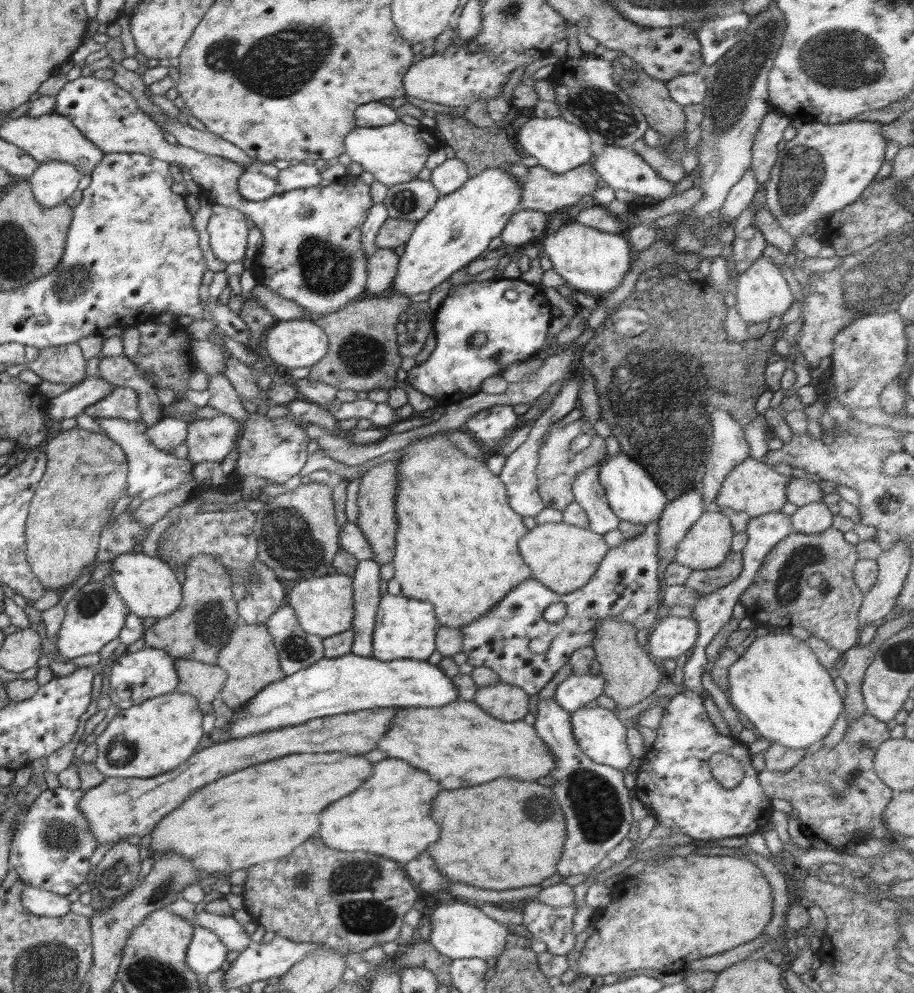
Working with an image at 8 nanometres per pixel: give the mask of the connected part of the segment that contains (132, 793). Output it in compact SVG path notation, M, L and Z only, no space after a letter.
M376 707L356 712L324 716L294 726L282 726L259 732L245 738L234 738L222 743L200 747L188 760L158 776L143 778L105 777L102 784L89 788L78 801L78 810L88 820L90 832L97 844L118 842L126 836L146 836L167 815L178 808L192 792L218 780L220 776L242 770L244 766L260 764L276 756L298 752L350 752L364 754L376 748L378 741L388 732L399 707Z

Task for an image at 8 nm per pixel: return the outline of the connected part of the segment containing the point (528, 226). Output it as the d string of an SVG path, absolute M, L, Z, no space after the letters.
M530 209L513 212L507 225L502 229L500 238L504 246L520 246L526 242L542 240L546 234L547 222L552 214Z

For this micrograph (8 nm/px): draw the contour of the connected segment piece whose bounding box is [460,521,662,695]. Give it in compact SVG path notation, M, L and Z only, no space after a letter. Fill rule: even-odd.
M658 521L652 522L652 524L648 524L645 526L644 534L640 534L634 539L626 539L626 542L622 542L620 546L616 548L610 548L608 550L608 554L604 556L603 562L598 566L597 571L592 575L592 580L584 586L584 588L578 588L576 592L570 592L567 594L558 594L548 588L538 583L535 579L524 580L524 582L520 582L514 590L510 590L502 600L498 601L498 604L495 604L486 614L482 617L478 617L476 620L470 621L470 624L461 626L462 633L462 653L468 657L468 664L473 665L474 667L486 667L492 669L497 675L500 681L514 685L515 687L521 688L524 692L528 694L538 694L544 685L547 685L550 682L550 679L558 672L558 669L562 668L564 664L567 664L567 661L570 660L572 653L576 652L578 648L584 648L583 646L591 646L593 640L595 639L595 626L604 619L620 619L621 621L626 621L628 624L631 624L632 627L635 628L636 632L646 629L648 632L651 632L653 626L658 622L658 618L662 616L660 612L658 612L658 608L660 608L660 580L658 578L658 570L659 562L658 562ZM553 602L562 602L566 607L567 613L562 620L558 620L558 622L548 622L543 617L544 609L547 606L550 606ZM547 635L550 639L550 650L548 652L544 652L544 654L534 654L532 650L530 650L528 642L530 640L534 640L537 636Z

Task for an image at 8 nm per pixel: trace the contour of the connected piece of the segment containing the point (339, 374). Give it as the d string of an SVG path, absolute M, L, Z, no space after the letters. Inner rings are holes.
M392 293L389 297L357 299L336 312L313 319L327 334L329 347L326 356L311 366L308 380L326 382L338 389L356 392L392 389L402 375L396 325L402 312L411 312L409 297Z

